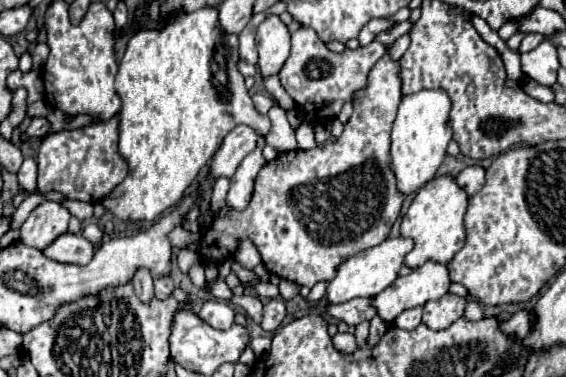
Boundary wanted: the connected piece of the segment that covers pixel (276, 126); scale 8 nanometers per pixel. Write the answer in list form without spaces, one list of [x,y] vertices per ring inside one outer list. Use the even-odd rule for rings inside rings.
[[[273,107],[269,111],[269,119],[271,119],[271,131],[265,135],[265,143],[271,145],[277,153],[287,153],[297,149],[295,131],[287,121],[285,111],[281,107]]]

